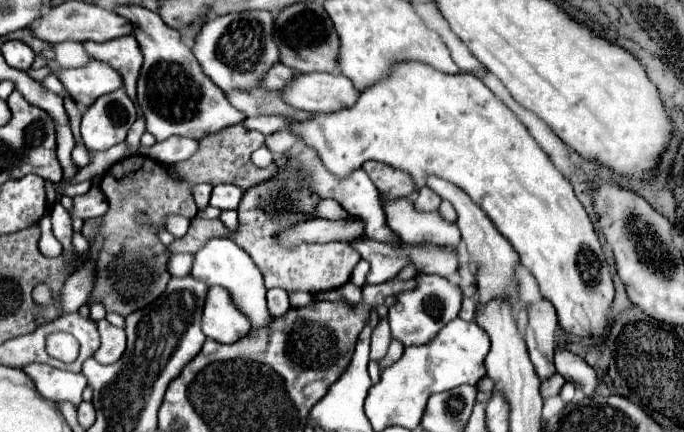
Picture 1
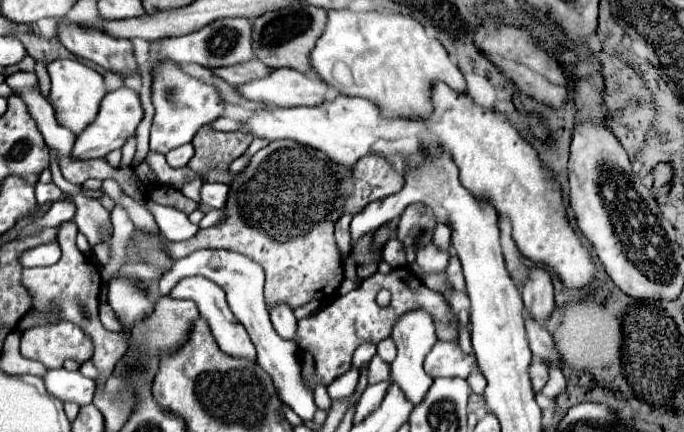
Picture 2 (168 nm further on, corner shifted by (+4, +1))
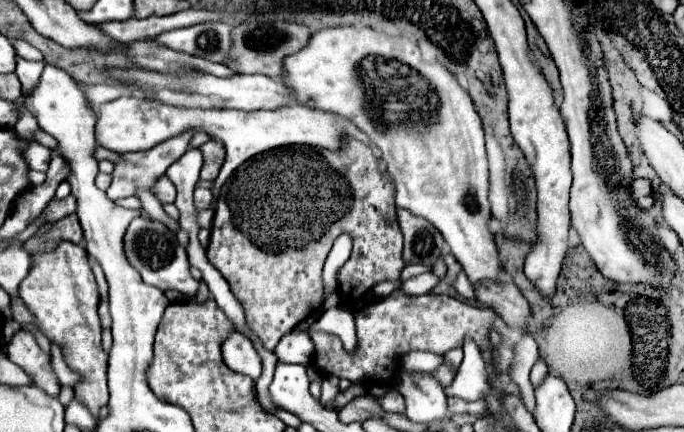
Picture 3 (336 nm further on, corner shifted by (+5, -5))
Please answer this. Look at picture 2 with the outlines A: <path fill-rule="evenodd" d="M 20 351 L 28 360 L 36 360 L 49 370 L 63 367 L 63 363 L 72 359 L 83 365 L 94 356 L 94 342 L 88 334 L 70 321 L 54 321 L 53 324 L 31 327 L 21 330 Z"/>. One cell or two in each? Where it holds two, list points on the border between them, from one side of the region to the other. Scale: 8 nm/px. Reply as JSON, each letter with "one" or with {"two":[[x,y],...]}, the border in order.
{"A":"one"}

